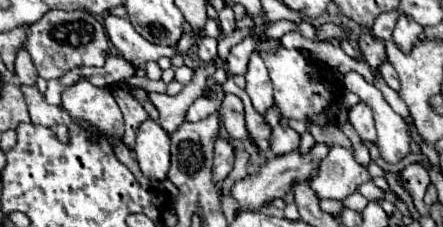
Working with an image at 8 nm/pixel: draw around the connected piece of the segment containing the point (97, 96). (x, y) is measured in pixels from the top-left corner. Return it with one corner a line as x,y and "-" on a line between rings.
78,80
62,92
60,108
68,112
70,118
98,128
98,132
106,138
124,136
122,112
110,88
94,86
88,80

